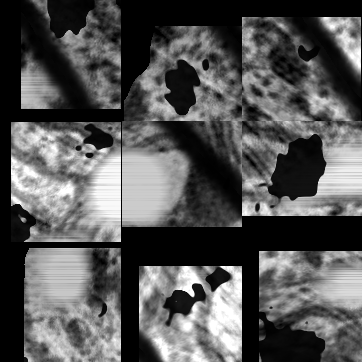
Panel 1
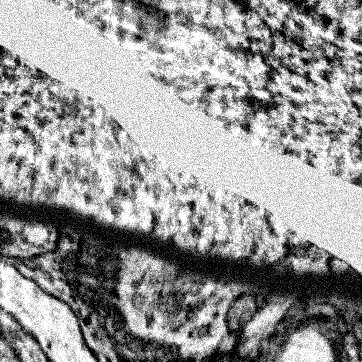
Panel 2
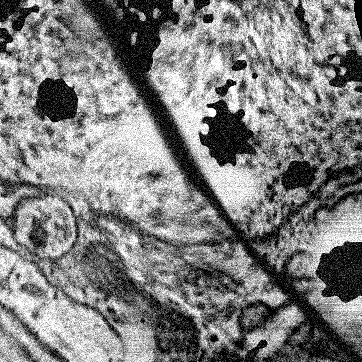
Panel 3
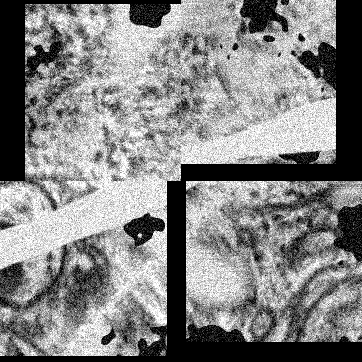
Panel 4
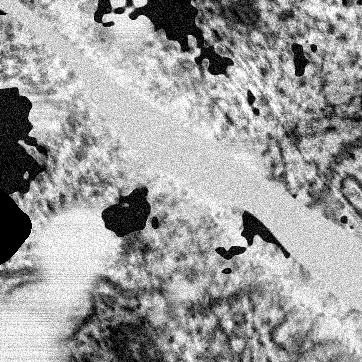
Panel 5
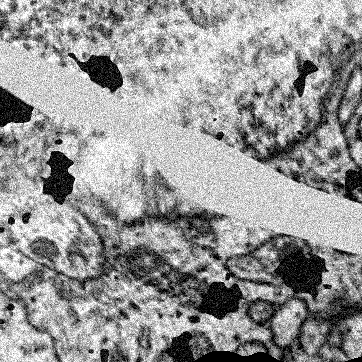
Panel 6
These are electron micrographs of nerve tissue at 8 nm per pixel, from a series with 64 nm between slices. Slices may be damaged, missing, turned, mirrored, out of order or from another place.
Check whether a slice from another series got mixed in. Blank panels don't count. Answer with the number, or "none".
1

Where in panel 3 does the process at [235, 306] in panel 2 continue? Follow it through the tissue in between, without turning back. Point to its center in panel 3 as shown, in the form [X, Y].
[252, 317]

